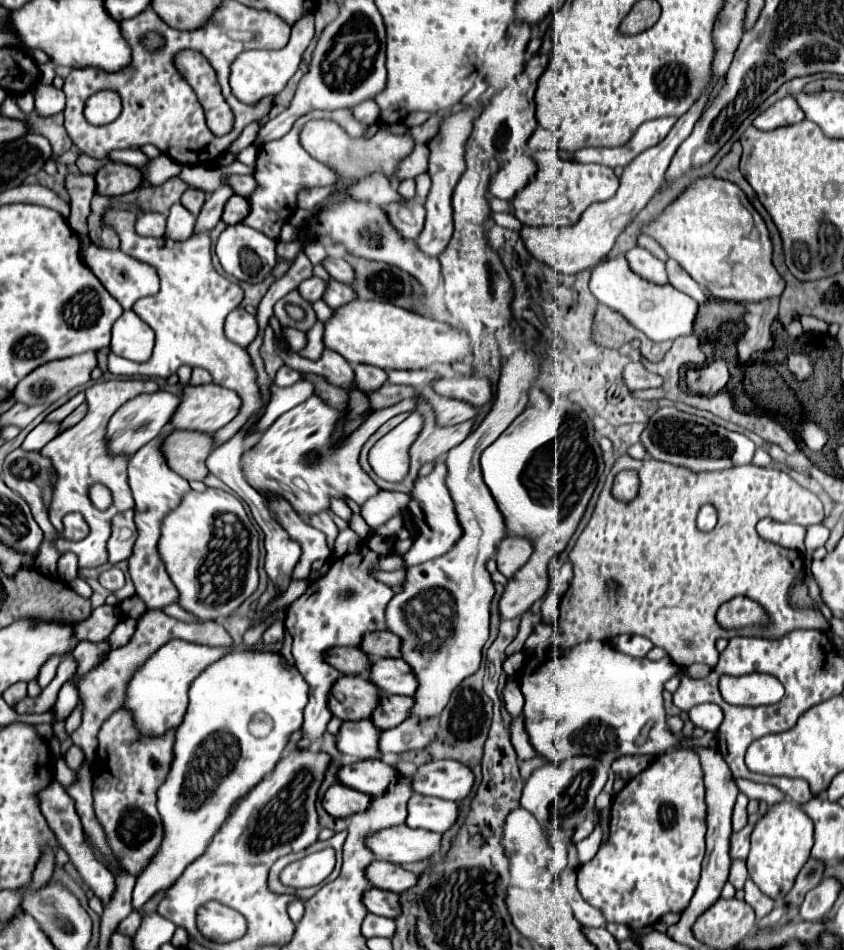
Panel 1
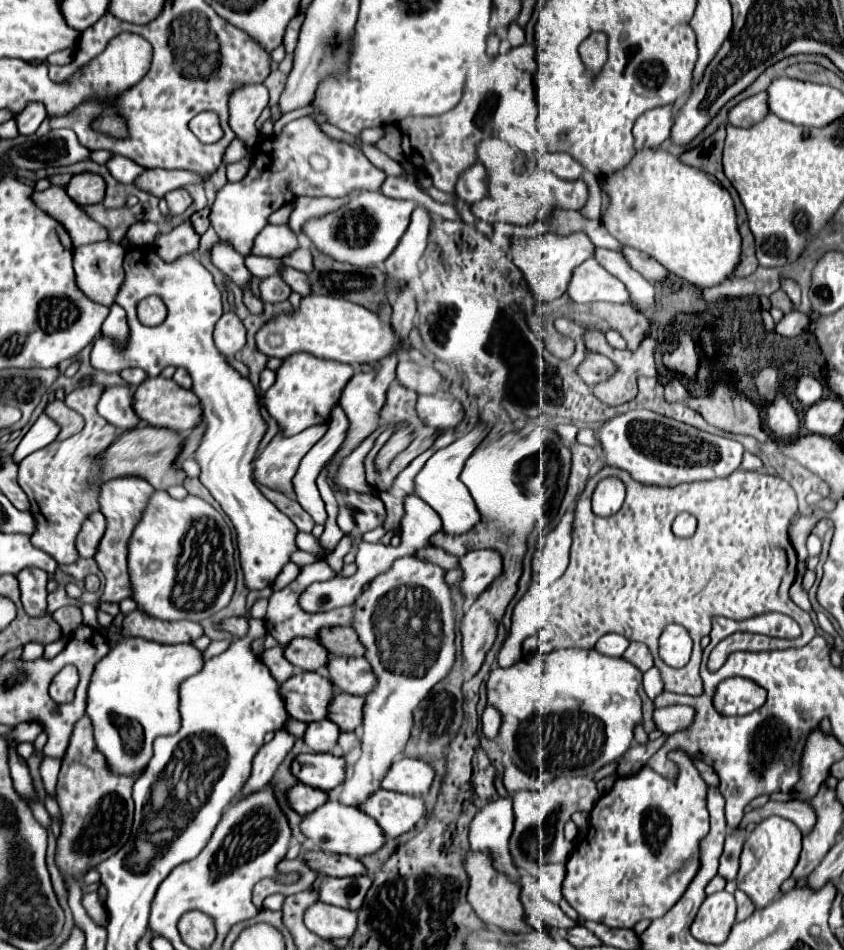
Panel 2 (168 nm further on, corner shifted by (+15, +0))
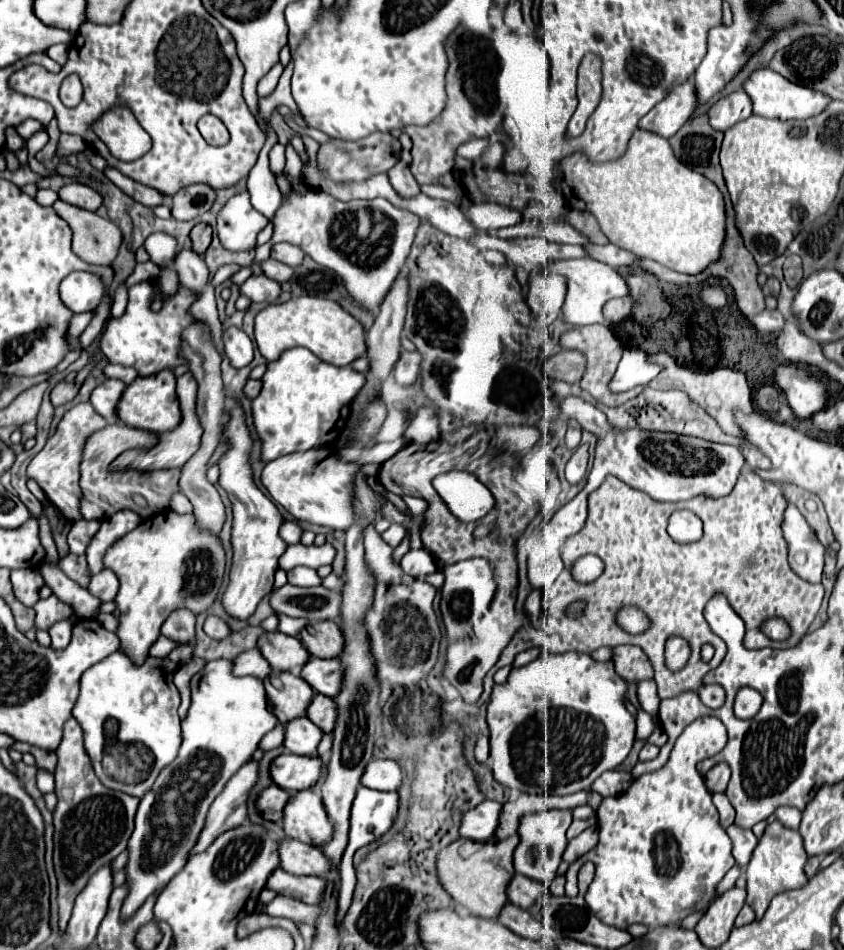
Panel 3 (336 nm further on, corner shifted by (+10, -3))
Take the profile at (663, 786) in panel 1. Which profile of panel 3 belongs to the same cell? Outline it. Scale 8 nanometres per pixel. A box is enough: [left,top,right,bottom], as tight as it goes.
[567,717,735,929]

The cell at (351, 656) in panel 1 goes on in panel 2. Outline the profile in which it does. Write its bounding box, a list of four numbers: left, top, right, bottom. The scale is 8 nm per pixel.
[284,638,328,670]

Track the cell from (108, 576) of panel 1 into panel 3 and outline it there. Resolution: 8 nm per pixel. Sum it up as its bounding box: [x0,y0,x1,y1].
[89,571,119,601]

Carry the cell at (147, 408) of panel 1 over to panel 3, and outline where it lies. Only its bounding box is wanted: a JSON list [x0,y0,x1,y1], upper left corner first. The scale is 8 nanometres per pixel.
[91,379,127,423]

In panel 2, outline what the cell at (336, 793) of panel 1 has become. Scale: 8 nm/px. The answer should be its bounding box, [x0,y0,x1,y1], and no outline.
[286,784,326,816]

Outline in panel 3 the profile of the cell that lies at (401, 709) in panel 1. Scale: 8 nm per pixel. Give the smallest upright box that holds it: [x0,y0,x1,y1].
[307,695,337,733]

